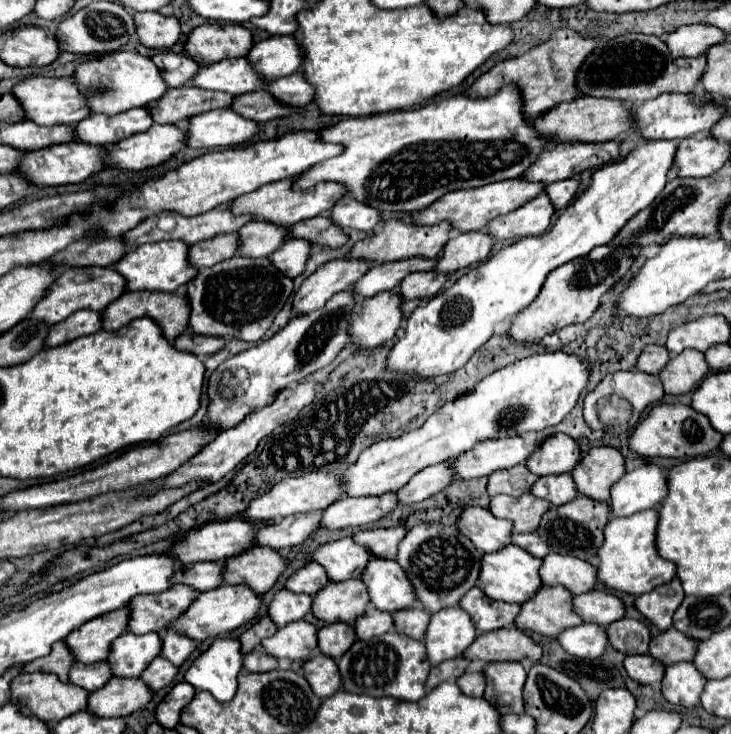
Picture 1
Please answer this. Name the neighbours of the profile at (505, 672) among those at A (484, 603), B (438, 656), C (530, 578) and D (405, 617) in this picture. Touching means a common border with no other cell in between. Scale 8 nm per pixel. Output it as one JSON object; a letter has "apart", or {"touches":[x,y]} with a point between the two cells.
{"A":"apart","B":"apart","C":"apart","D":"apart"}

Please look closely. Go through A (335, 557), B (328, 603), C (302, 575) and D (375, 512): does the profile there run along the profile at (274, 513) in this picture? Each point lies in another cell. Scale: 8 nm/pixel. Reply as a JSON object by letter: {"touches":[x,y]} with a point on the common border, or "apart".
{"A":"apart","B":"apart","C":"apart","D":{"touches":[331,503]}}

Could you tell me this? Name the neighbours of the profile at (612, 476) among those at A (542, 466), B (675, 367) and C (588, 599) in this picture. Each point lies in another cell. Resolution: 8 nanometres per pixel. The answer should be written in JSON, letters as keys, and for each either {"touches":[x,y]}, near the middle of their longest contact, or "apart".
{"A":{"touches":[577,463]},"B":"apart","C":"apart"}

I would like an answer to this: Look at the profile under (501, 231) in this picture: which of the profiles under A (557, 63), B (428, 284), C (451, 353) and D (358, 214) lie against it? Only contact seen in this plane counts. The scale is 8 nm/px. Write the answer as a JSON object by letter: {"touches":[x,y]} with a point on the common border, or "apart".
{"A":"apart","B":"apart","C":{"touches":[530,235]},"D":"apart"}

